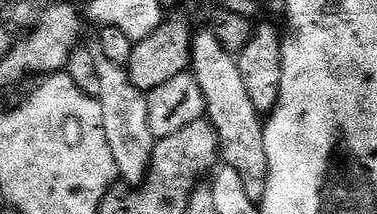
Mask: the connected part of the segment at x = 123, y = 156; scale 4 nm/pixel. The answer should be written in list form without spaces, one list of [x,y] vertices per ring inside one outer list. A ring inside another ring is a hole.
[[[90,47],[89,53],[93,59],[95,82],[85,88],[85,93],[97,100],[99,110],[103,110],[103,134],[107,134],[107,146],[111,146],[111,158],[115,158],[118,177],[126,185],[140,186],[149,172],[155,143],[151,122],[147,122],[146,93],[138,90],[129,80],[128,71],[107,58],[100,47]]]

